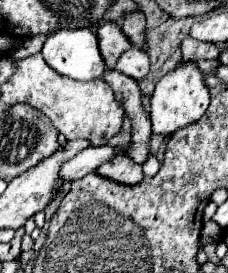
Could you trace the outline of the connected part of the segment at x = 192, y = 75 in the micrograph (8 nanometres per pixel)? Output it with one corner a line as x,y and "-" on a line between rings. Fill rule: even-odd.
180,62
174,70
170,70
168,74
164,74
158,80
152,100
150,100
150,104
152,104
150,120
152,120
154,134
170,136
184,124
190,124
190,122
196,122
202,118
202,114
206,112
206,108
210,104
210,92
208,92
204,78
206,78
206,74
194,62

